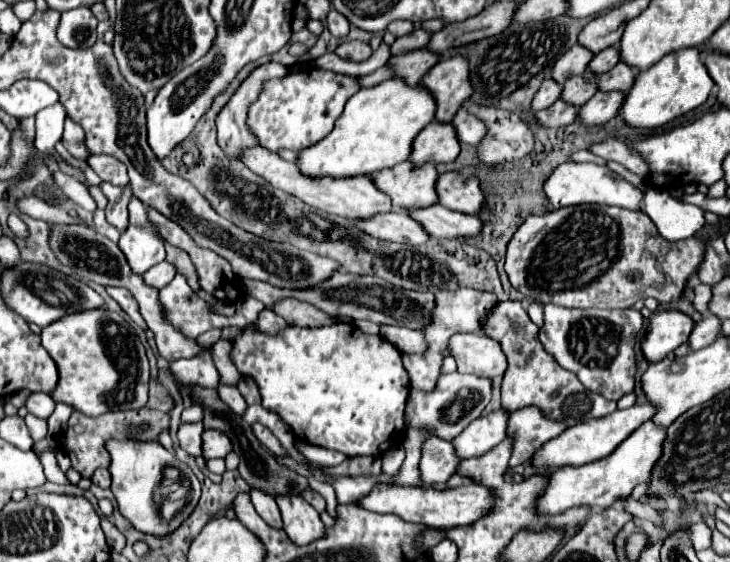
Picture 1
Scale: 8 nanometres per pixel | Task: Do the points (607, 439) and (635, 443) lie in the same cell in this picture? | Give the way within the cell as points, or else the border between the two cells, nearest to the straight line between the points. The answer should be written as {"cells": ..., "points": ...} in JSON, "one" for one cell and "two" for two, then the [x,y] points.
{"cells":"two","points":[[558,469],[561,467],[585,466],[590,464],[590,462],[606,458],[632,432],[635,432],[635,429],[651,421]]}

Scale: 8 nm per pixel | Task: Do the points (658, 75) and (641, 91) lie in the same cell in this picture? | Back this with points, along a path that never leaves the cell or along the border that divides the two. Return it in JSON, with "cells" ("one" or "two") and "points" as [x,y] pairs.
{"cells":"one","points":[[649,81]]}

